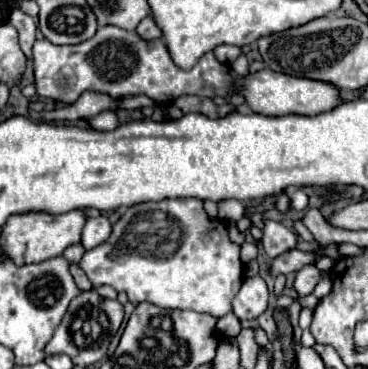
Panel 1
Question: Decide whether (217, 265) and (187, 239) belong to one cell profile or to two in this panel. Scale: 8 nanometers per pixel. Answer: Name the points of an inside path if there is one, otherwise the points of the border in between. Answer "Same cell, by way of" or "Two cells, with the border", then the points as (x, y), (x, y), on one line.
Same cell, by way of (206, 255)

